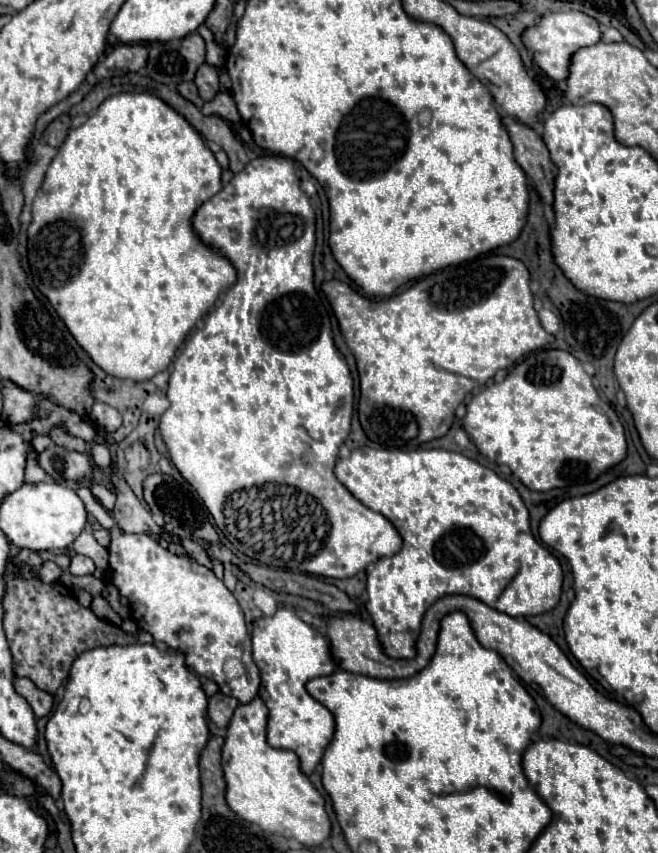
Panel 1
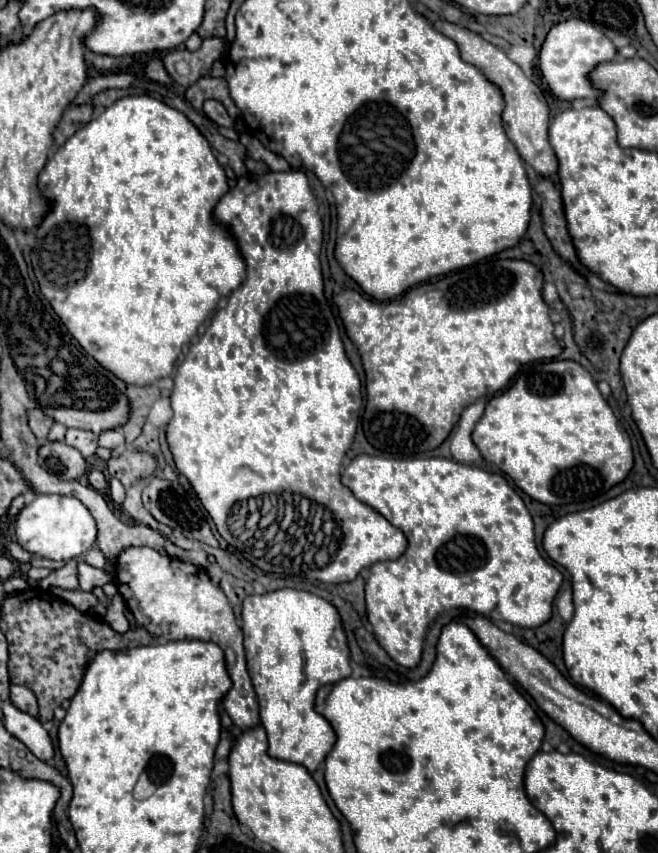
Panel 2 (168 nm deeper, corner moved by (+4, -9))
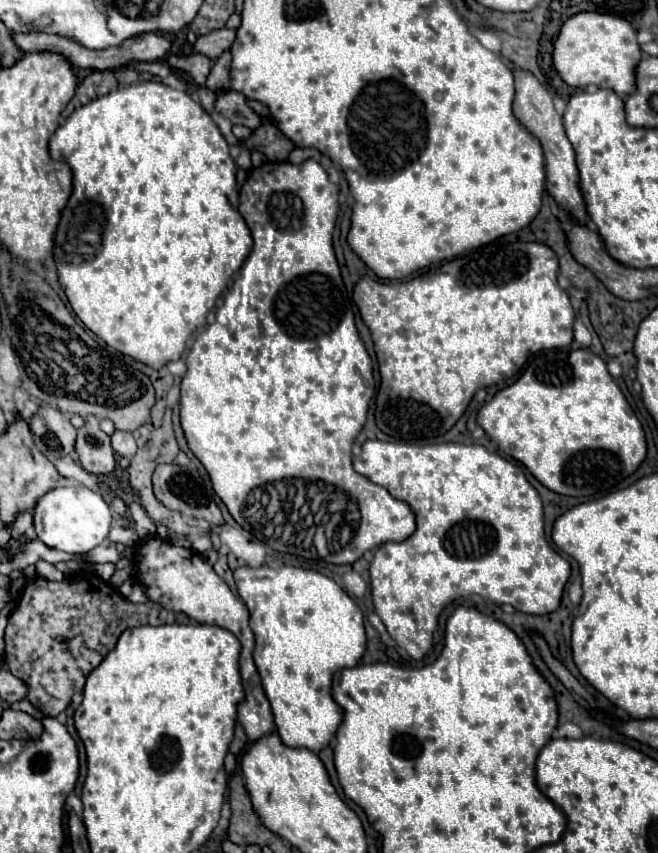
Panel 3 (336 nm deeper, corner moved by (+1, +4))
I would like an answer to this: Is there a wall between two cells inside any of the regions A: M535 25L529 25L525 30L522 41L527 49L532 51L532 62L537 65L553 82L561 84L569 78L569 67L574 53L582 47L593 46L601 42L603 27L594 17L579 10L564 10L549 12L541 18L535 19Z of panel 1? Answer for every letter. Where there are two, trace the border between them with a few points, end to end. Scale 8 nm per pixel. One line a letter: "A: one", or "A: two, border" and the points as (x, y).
A: one

